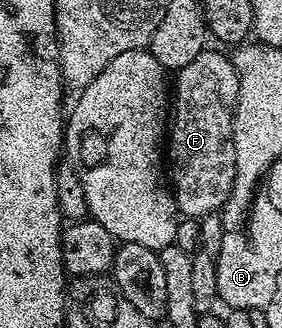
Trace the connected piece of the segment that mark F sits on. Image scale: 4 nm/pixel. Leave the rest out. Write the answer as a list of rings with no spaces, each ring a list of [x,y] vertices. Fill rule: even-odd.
[[[204,49],[173,78],[173,121],[165,158],[173,187],[176,211],[183,218],[201,220],[222,211],[235,179],[235,145],[231,116],[239,91],[239,77],[230,57]]]

